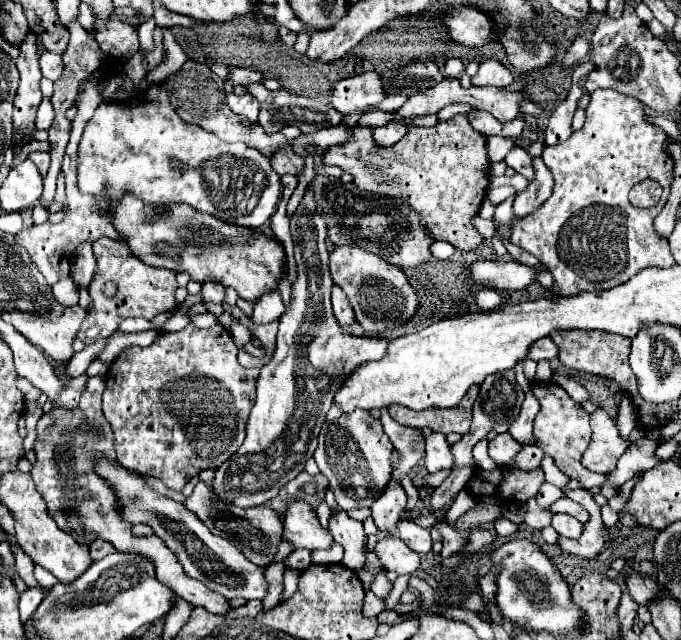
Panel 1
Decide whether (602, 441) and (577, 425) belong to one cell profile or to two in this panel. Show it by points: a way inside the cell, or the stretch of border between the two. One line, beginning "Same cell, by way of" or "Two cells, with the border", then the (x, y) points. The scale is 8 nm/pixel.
Two cells, with the border (590, 415), (592, 441), (581, 457), (581, 465), (589, 471), (606, 475)

